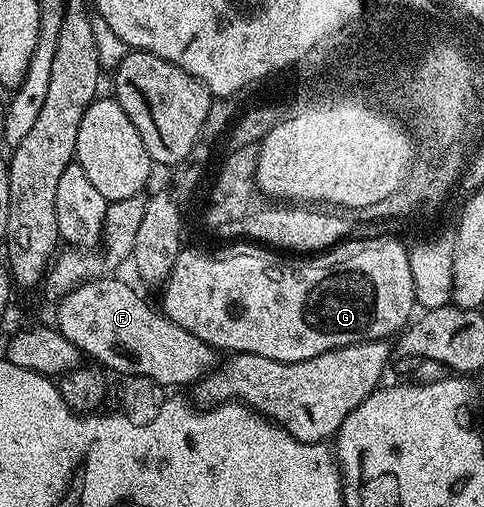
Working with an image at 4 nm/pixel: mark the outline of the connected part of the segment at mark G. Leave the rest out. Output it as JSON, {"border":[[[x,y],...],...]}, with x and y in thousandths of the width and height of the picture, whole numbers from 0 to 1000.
{"border":[[[750,467],[744,475],[711,473],[707,479],[649,503],[587,503],[558,487],[533,479],[502,479],[496,491],[469,491],[463,499],[417,499],[411,491],[380,487],[366,503],[366,519],[357,519],[357,535],[345,544],[335,564],[337,602],[333,615],[366,645],[382,645],[390,661],[432,677],[446,692],[471,688],[471,698],[512,696],[514,700],[548,700],[548,708],[572,708],[581,716],[614,716],[630,708],[647,708],[671,692],[702,688],[715,680],[736,680],[748,673],[787,673],[818,663],[851,631],[860,615],[857,576],[853,574],[853,540],[845,535],[845,491],[837,481],[814,475],[808,467]]]}

